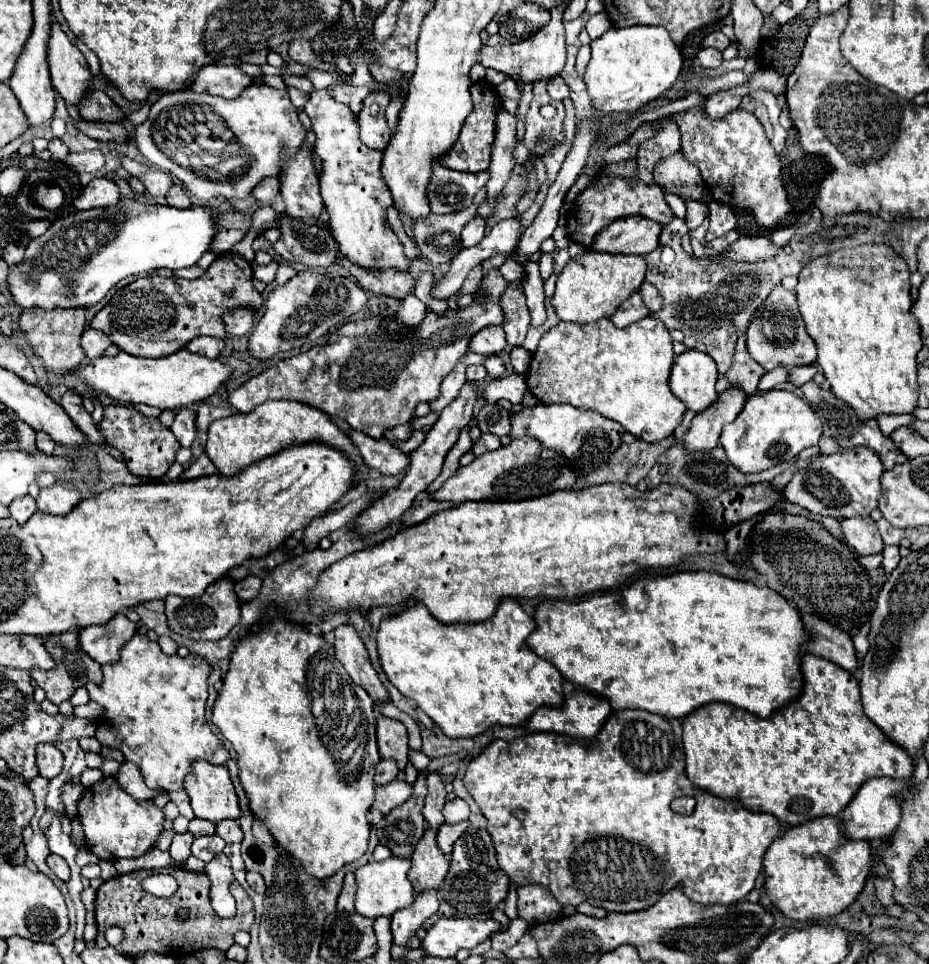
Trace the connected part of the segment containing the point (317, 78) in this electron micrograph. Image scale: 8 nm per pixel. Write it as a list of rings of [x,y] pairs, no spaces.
[[[320,70],[309,71],[306,77],[310,79],[316,89],[327,88],[339,79],[336,74],[330,74]]]

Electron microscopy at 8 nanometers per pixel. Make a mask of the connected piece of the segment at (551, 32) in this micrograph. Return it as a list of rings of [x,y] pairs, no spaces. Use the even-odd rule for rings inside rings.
[[[553,9],[551,11],[551,21],[535,33],[535,37],[529,37],[527,41],[515,43],[515,45],[483,45],[479,53],[479,63],[483,67],[493,67],[497,71],[507,73],[515,81],[541,81],[541,79],[551,79],[561,75],[563,65],[565,65],[565,27],[563,27],[563,9]]]

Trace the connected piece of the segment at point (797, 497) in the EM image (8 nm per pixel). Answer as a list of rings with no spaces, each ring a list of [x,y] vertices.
[[[837,449],[835,453],[819,455],[807,467],[797,469],[795,475],[791,477],[791,481],[785,485],[785,489],[779,489],[779,493],[787,503],[801,505],[801,507],[809,509],[811,513],[819,513],[819,515],[827,515],[827,517],[835,517],[835,519],[869,517],[869,513],[873,509],[877,509],[877,501],[881,495],[879,479],[883,475],[883,471],[885,471],[883,463],[879,461],[877,453],[871,449]]]

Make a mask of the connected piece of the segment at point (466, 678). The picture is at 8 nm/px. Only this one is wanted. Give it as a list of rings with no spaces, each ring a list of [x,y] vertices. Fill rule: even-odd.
[[[503,599],[501,605],[497,607],[497,613],[483,621],[483,623],[455,623],[455,625],[443,625],[439,623],[423,603],[415,603],[411,609],[405,609],[403,613],[395,615],[395,617],[389,617],[389,619],[383,619],[381,621],[381,627],[379,627],[379,633],[377,633],[377,649],[379,649],[379,657],[381,657],[381,665],[383,665],[383,671],[387,673],[389,681],[399,689],[401,695],[405,695],[407,699],[415,701],[417,707],[421,707],[441,729],[443,733],[447,733],[447,737],[475,737],[479,733],[485,733],[487,729],[491,729],[493,725],[523,725],[527,723],[527,719],[543,705],[547,707],[561,707],[563,705],[563,677],[561,673],[545,659],[537,657],[525,643],[525,637],[535,629],[535,621],[521,609],[521,605],[515,601],[515,599]]]

